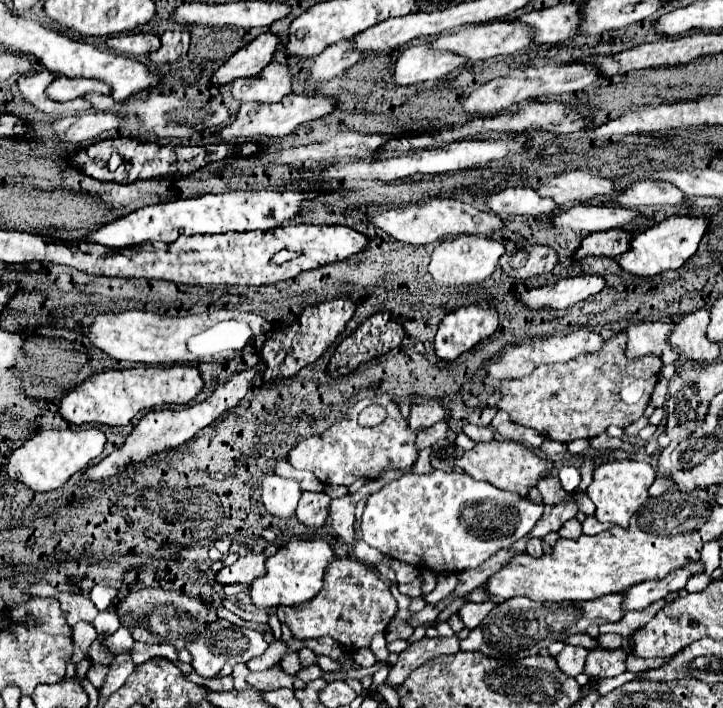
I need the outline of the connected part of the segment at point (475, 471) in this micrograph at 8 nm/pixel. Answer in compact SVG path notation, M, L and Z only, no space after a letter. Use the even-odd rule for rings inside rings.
M491 440L483 444L475 444L475 448L467 450L461 458L455 460L455 466L473 476L475 480L485 480L501 490L515 492L519 496L527 496L531 488L537 486L539 480L547 478L549 472L553 470L553 462L535 454L527 446L513 442L513 440Z

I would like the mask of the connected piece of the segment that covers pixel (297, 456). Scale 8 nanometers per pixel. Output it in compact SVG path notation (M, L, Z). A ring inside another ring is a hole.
M383 394L383 396L375 396L359 402L343 420L333 424L325 434L303 440L297 448L289 452L289 462L297 470L313 472L323 484L351 486L357 478L379 476L383 470L411 466L417 460L415 438L417 438L417 432L413 432L407 426L407 420L401 416L399 406L387 394ZM365 404L385 406L387 410L385 422L375 428L361 428L357 424L357 414Z

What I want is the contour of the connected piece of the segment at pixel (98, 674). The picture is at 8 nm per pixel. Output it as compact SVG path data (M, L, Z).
M93 664L93 666L89 668L89 672L87 672L87 680L89 680L95 688L101 688L105 676L107 676L107 666L103 666L103 664Z

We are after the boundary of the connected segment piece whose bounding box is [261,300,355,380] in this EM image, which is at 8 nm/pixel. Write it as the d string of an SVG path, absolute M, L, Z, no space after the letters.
M331 300L317 306L307 306L297 320L295 326L297 332L291 330L285 334L277 334L263 346L261 358L267 366L265 376L281 376L285 380L295 376L301 368L309 366L311 362L319 360L327 352L327 348L337 340L337 336L345 330L345 324L353 316L353 312L355 312L355 304L351 300Z

